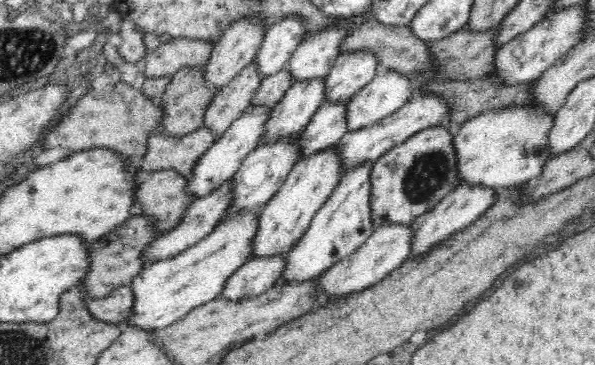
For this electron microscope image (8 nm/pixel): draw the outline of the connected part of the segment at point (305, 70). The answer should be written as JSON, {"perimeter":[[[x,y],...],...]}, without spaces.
{"perimeter":[[[334,27],[303,38],[285,63],[285,68],[288,68],[293,81],[325,78],[334,59],[341,54],[338,45],[345,36],[346,32],[341,27]]]}

